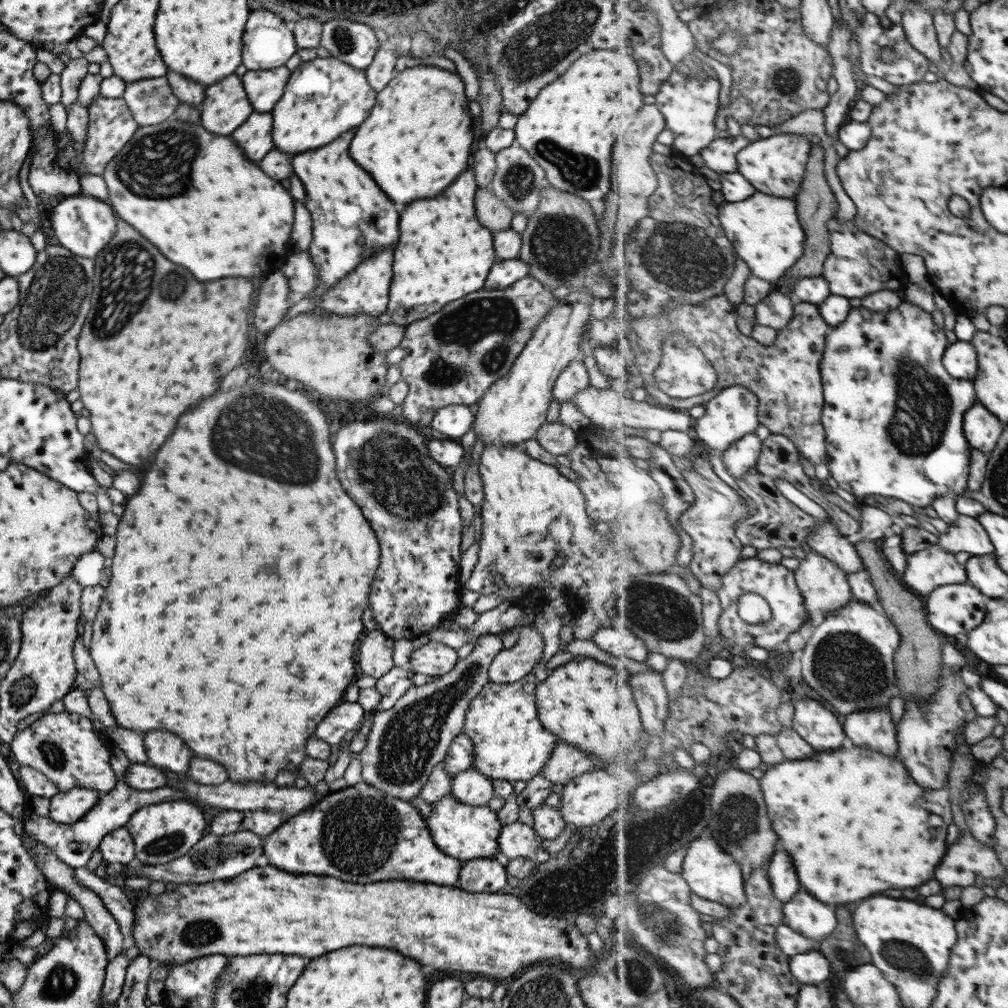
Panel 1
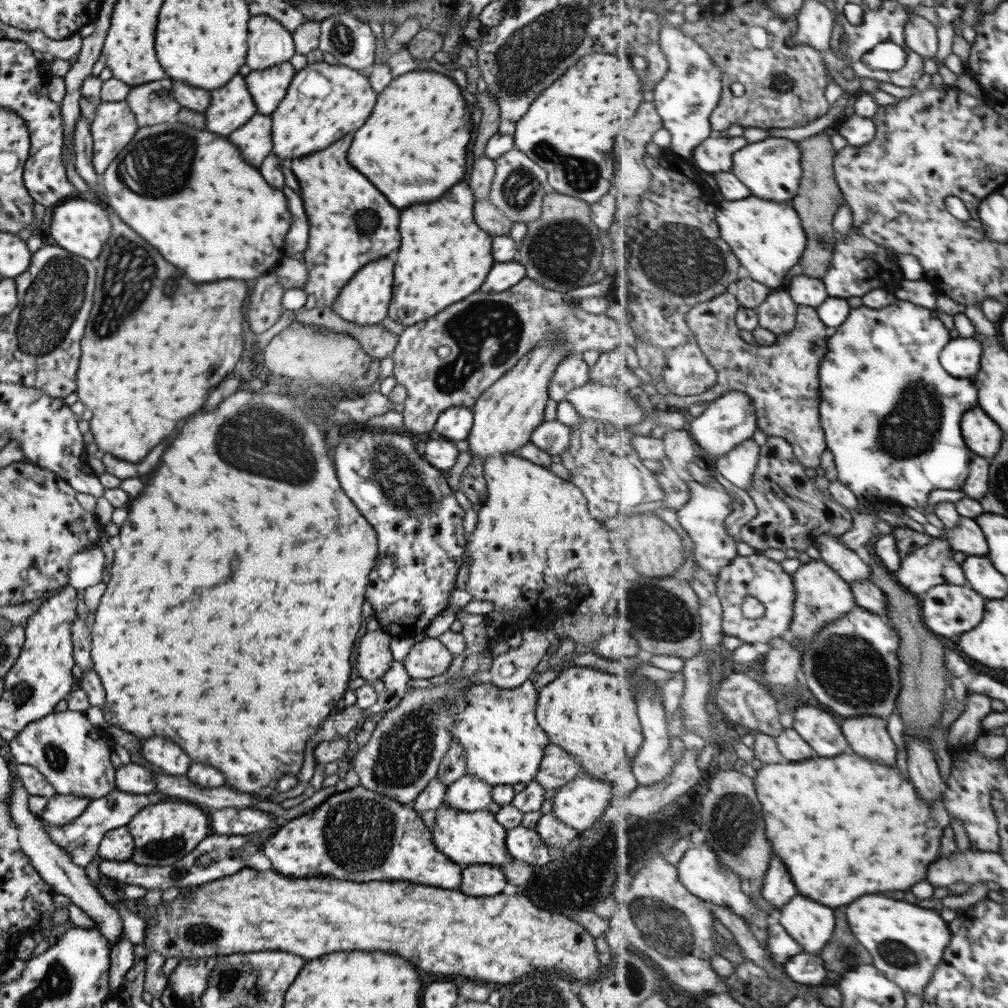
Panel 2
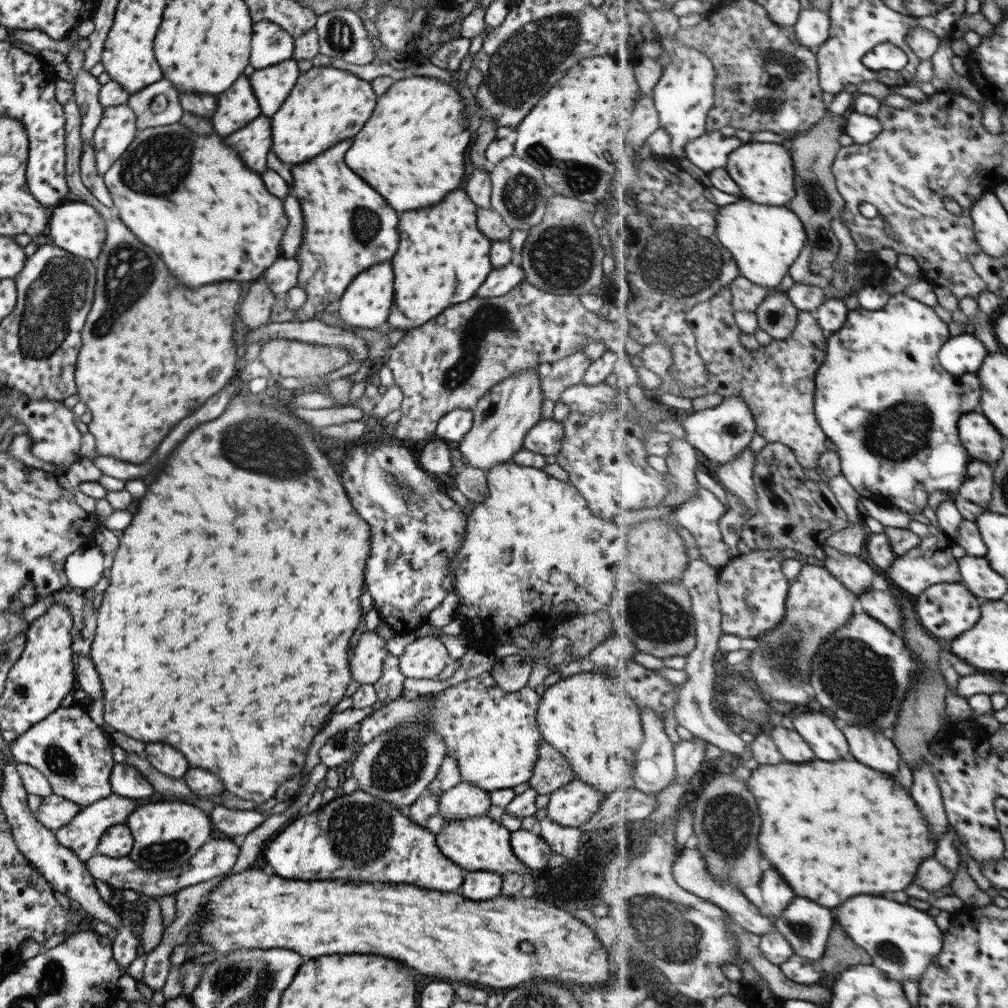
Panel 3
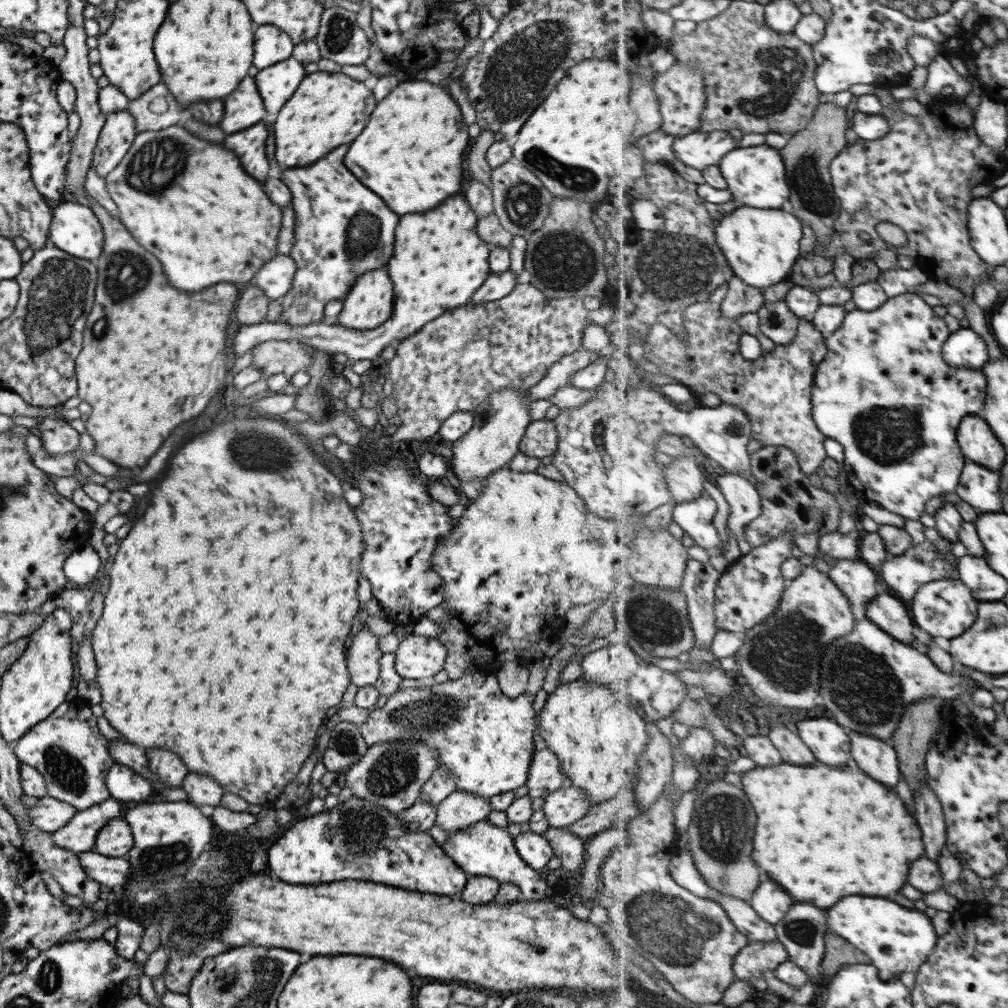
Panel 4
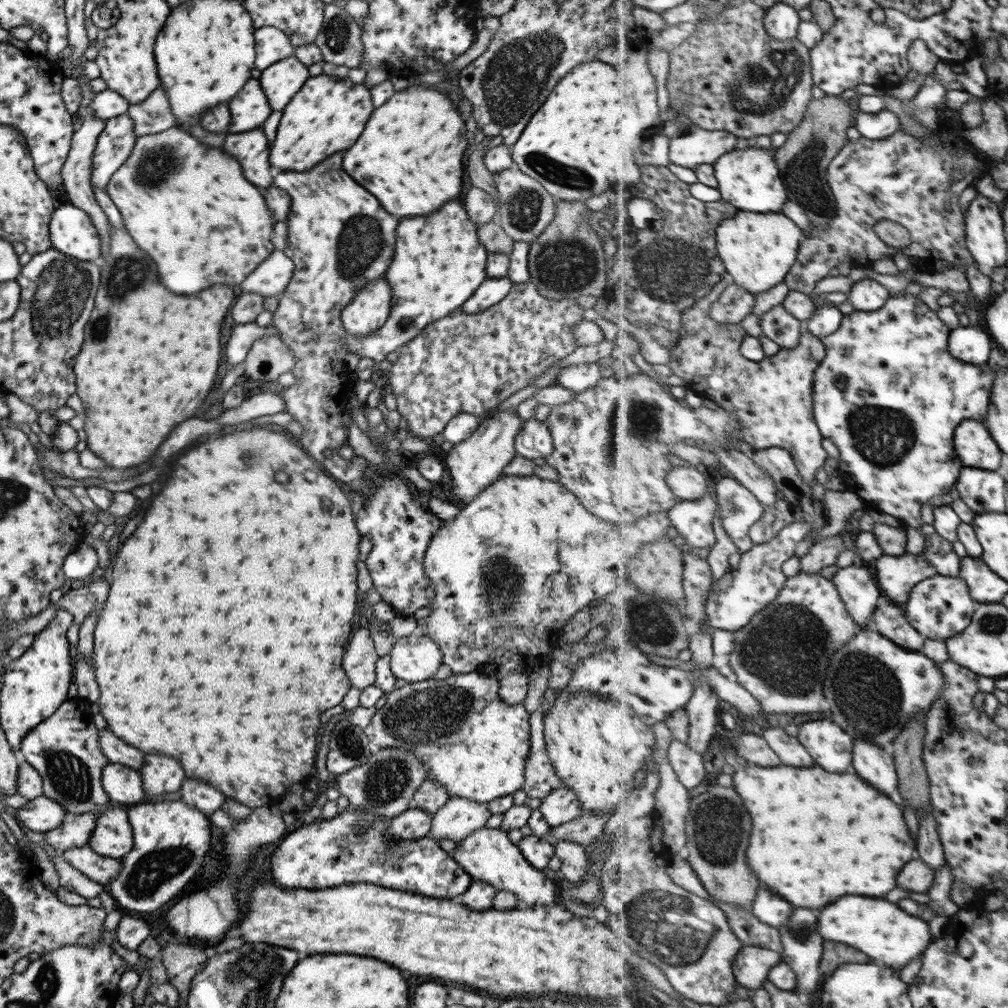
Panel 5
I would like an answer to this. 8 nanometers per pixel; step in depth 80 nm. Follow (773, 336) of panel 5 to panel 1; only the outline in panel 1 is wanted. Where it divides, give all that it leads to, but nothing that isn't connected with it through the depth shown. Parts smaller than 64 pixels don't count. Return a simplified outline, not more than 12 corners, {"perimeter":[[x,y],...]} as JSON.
{"perimeter":[[777,287],[756,304],[756,322],[781,330],[795,316],[790,292]]}

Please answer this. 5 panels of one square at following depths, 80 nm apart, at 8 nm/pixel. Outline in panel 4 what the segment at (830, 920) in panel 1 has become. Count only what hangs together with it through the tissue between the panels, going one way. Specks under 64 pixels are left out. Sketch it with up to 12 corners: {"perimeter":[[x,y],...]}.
{"perimeter":[[793,904],[778,940],[810,976],[823,972],[827,910]]}

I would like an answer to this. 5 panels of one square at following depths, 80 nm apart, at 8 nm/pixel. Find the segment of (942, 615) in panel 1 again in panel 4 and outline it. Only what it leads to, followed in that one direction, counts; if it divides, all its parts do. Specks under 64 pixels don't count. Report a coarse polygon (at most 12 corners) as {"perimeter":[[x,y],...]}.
{"perimeter":[[960,578],[919,588],[916,626],[946,643],[975,624],[980,603]]}

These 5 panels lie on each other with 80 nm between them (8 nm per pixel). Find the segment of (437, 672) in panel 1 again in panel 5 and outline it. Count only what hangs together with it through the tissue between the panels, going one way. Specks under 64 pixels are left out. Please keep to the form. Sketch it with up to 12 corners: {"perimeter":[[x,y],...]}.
{"perimeter":[[418,632],[397,639],[388,655],[393,677],[433,678],[437,644]]}

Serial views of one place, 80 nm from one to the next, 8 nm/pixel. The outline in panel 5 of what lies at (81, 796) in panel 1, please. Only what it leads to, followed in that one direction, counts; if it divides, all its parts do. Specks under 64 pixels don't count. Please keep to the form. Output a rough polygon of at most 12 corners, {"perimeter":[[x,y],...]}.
{"perimeter":[[45,796],[16,810],[31,832],[57,828],[67,814]]}

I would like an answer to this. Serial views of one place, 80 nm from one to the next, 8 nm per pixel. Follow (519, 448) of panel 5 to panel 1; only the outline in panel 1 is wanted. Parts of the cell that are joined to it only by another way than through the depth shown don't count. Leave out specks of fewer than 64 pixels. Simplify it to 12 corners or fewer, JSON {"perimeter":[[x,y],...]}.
{"perimeter":[[557,422],[542,424],[533,436],[543,450],[567,455],[575,432]]}

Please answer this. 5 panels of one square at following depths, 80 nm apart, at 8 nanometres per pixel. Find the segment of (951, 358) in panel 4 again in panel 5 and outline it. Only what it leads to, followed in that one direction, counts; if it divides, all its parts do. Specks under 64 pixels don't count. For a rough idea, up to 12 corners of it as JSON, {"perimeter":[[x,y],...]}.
{"perimeter":[[957,327],[949,352],[985,364],[993,346],[987,330]]}

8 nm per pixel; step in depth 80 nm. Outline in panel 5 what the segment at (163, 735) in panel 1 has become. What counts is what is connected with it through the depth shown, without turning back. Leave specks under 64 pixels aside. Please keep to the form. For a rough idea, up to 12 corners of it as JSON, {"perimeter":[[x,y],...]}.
{"perimeter":[[144,754],[139,774],[144,801],[179,790],[177,760]]}

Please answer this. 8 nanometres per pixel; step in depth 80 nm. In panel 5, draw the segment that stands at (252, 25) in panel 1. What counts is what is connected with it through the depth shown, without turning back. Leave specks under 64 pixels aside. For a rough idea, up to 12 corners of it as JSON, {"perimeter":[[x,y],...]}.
{"perimeter":[[273,27],[254,29],[254,68],[291,56],[294,47]]}

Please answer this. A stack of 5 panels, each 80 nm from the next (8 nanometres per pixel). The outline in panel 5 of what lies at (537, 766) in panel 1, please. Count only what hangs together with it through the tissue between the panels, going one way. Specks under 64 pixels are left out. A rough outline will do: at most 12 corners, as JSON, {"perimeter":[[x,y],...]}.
{"perimeter":[[457,673],[385,696],[362,732],[447,798],[522,788],[523,702]]}

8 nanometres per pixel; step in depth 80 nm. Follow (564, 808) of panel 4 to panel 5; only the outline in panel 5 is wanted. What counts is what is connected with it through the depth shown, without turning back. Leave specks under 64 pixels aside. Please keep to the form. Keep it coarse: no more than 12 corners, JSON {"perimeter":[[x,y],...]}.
{"perimeter":[[563,786],[541,799],[549,827],[583,812],[576,794]]}

